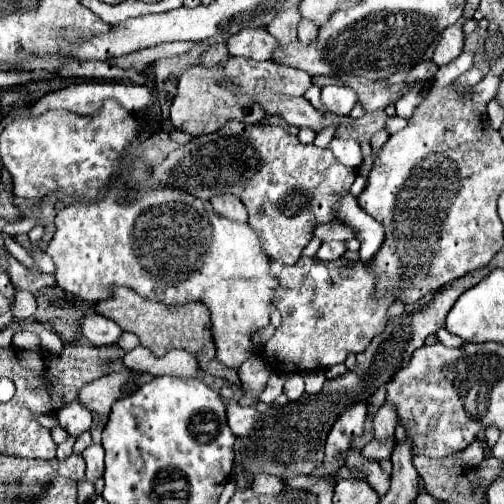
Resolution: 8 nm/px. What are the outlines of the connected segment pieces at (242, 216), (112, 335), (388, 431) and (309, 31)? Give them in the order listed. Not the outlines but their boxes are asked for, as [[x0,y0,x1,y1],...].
[[211,194,247,222],[79,312,121,346],[373,402,397,440],[299,20,317,44]]

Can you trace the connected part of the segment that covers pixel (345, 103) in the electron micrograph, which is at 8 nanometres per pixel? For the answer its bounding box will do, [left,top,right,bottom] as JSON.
[321,86,357,114]

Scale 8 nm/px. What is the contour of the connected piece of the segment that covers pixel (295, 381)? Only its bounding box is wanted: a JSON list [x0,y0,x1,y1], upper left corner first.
[283,374,303,400]

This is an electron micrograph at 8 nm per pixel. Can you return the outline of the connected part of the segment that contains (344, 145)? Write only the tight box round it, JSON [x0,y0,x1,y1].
[329,138,363,168]

